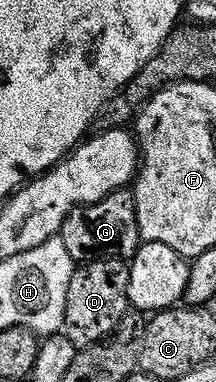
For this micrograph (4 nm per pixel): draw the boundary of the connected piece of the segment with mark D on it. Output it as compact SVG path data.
M97 257L95 261L86 261L73 268L70 287L66 287L66 311L62 330L70 343L83 347L100 341L116 326L118 319L129 312L128 269L129 262L122 257Z

